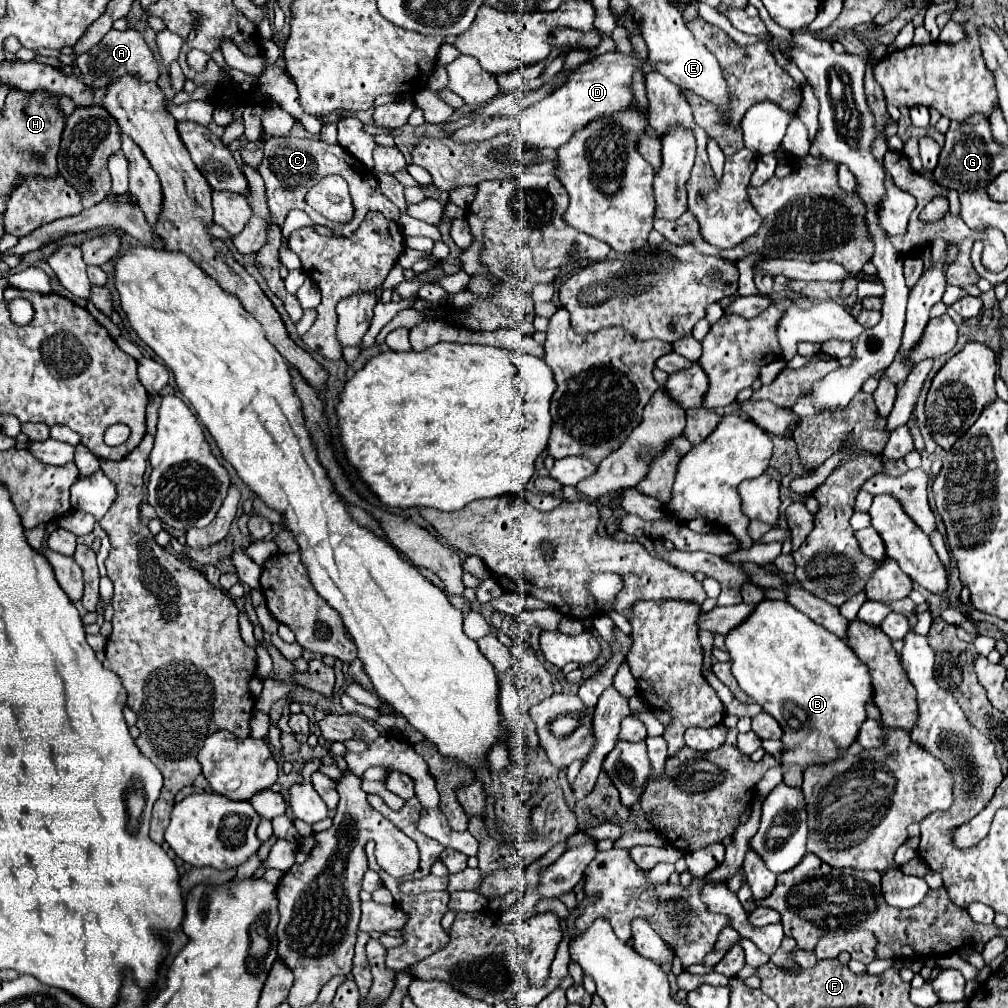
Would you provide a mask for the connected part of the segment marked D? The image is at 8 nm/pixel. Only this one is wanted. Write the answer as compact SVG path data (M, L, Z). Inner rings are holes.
M606 52L590 64L582 64L570 80L558 88L552 96L520 112L522 144L534 150L556 150L570 140L570 136L592 120L610 116L618 110L630 108L636 100L632 96L632 70L640 62L634 56L624 56L622 52Z

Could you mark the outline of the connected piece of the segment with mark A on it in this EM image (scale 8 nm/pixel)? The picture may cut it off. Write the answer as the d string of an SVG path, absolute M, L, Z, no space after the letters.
M110 30L94 48L78 56L76 66L82 70L82 80L92 88L106 88L110 80L116 80L124 74L136 74L146 82L156 82L160 78L160 62L146 44L144 36L136 30Z

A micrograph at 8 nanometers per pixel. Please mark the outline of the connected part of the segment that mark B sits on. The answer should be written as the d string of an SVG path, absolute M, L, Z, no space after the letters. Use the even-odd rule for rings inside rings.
M762 600L742 624L726 634L726 650L730 654L732 674L740 688L758 702L764 712L774 716L784 730L782 770L786 770L788 764L808 768L812 764L832 762L846 754L846 748L856 740L856 732L866 718L864 704L872 696L872 684L868 668L842 638L828 632L822 624L812 622L784 600Z

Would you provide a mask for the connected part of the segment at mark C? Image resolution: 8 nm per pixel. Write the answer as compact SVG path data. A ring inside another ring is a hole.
M272 136L266 140L264 144L264 158L258 166L258 172L260 176L264 178L266 182L266 198L268 198L268 208L270 212L276 216L276 222L278 226L284 224L284 218L286 214L292 210L292 208L298 208L298 210L306 210L306 214L316 222L316 224L322 224L322 226L330 226L334 228L340 236L348 238L358 226L360 222L366 218L368 212L376 210L376 212L382 212L386 218L390 220L396 220L400 218L400 210L398 206L394 206L380 190L378 186L378 178L372 176L372 172L368 168L364 168L364 164L360 164L358 160L354 160L350 156L350 152L344 152L344 148L340 144L328 144L328 142L322 142L318 138L292 138L292 136ZM328 174L340 174L346 182L348 182L348 188L350 188L350 196L352 196L352 204L354 204L354 218L346 224L346 226L340 226L328 218L324 218L322 214L318 214L316 210L312 210L304 196L306 192L316 184L320 182L324 176Z

